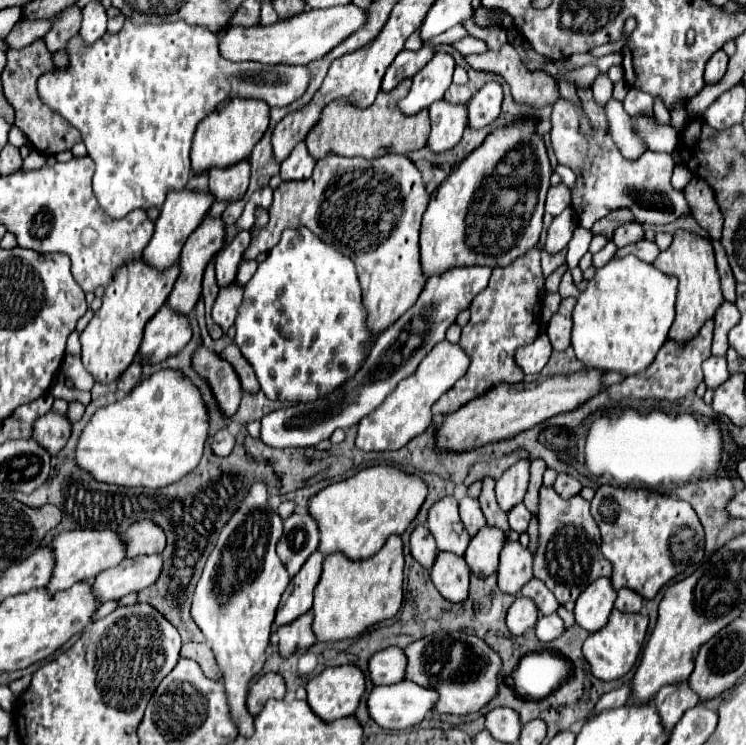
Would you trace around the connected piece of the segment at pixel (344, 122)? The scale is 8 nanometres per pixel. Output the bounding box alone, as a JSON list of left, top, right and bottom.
[306,79,430,161]

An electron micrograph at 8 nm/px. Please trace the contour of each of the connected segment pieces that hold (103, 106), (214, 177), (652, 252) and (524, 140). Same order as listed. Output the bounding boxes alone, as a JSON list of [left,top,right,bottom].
[[38,19,310,219],[210,159,250,201],[618,241,660,263],[420,117,552,275]]

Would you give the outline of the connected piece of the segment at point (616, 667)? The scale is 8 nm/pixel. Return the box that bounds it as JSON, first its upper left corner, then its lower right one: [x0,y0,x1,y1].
[582,611,648,681]

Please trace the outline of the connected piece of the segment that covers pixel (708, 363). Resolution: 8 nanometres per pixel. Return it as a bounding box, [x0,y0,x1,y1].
[704,357,730,389]

